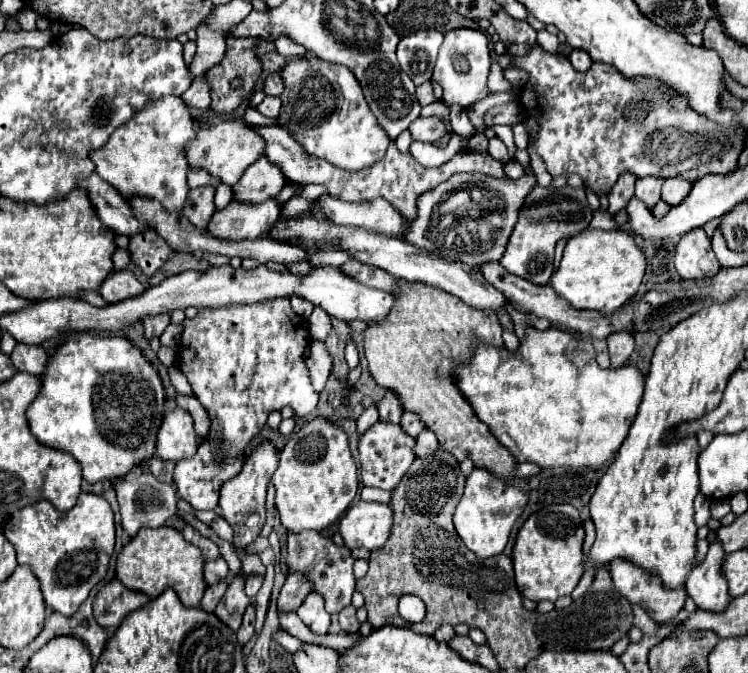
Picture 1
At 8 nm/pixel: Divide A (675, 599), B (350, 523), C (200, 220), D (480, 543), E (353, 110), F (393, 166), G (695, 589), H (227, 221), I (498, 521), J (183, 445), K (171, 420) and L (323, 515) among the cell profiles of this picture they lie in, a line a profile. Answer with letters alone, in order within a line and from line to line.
A
B
C
D I
E
F
G
H
J K
L

